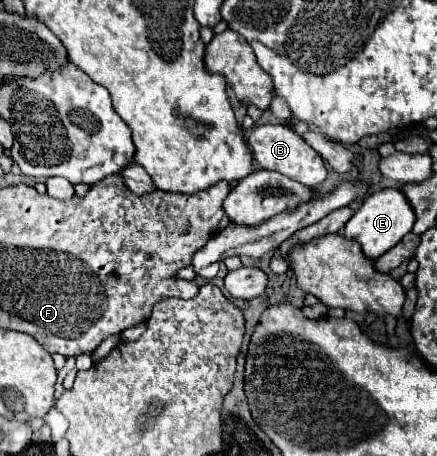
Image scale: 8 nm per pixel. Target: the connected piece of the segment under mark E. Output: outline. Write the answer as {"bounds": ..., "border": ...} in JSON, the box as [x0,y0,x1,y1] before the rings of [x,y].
{"bounds":[344,189,416,259],"border":[[[380,189],[380,191],[370,193],[362,201],[362,205],[358,207],[358,211],[346,223],[344,237],[358,241],[360,247],[362,247],[362,251],[368,257],[378,259],[388,249],[392,249],[406,233],[412,231],[414,219],[416,219],[416,213],[414,213],[410,201],[406,199],[406,195],[400,189]]]}

